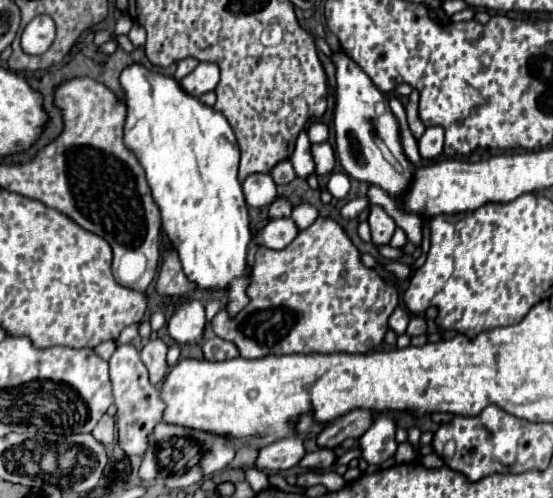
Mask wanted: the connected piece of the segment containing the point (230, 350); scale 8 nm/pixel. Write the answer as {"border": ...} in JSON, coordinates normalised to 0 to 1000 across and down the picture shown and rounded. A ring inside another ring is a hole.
{"border":[[[382,671],[385,679],[374,679],[367,687],[367,715],[371,723],[382,723],[382,727],[396,727],[396,723],[414,723],[414,719],[429,719],[432,715],[432,703],[421,687],[410,687],[389,671]]]}

